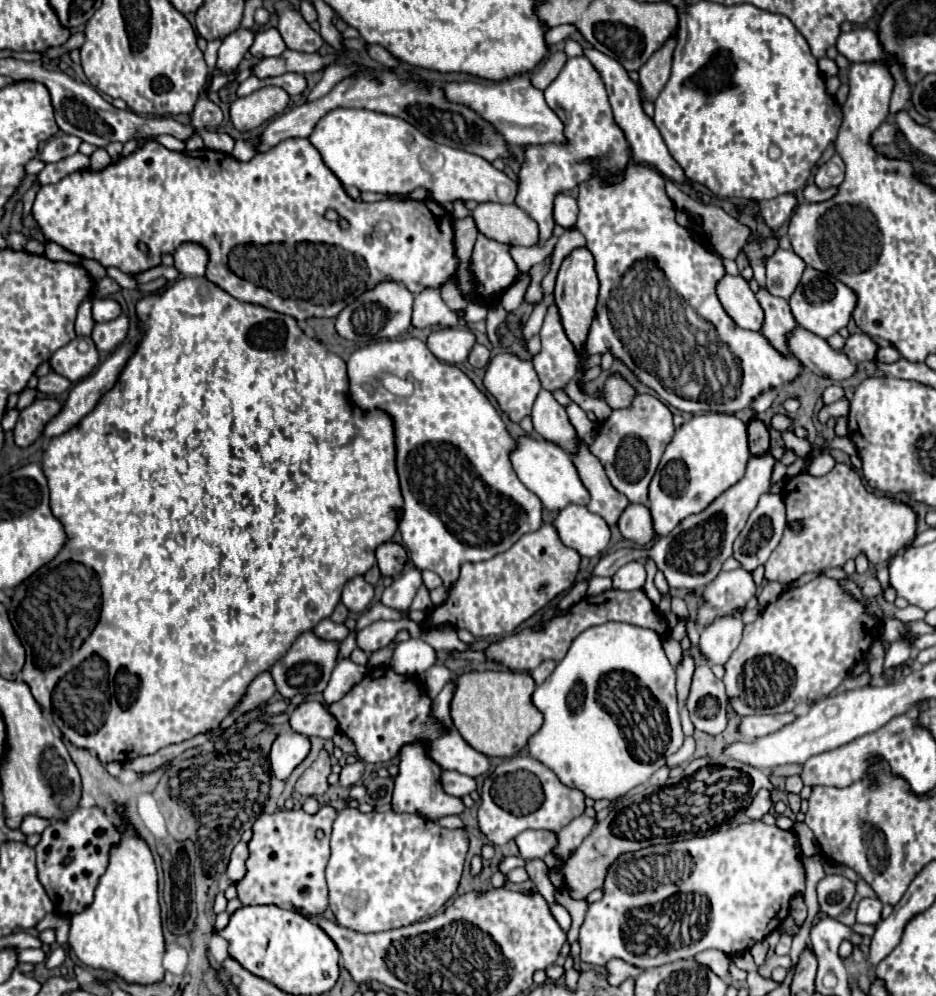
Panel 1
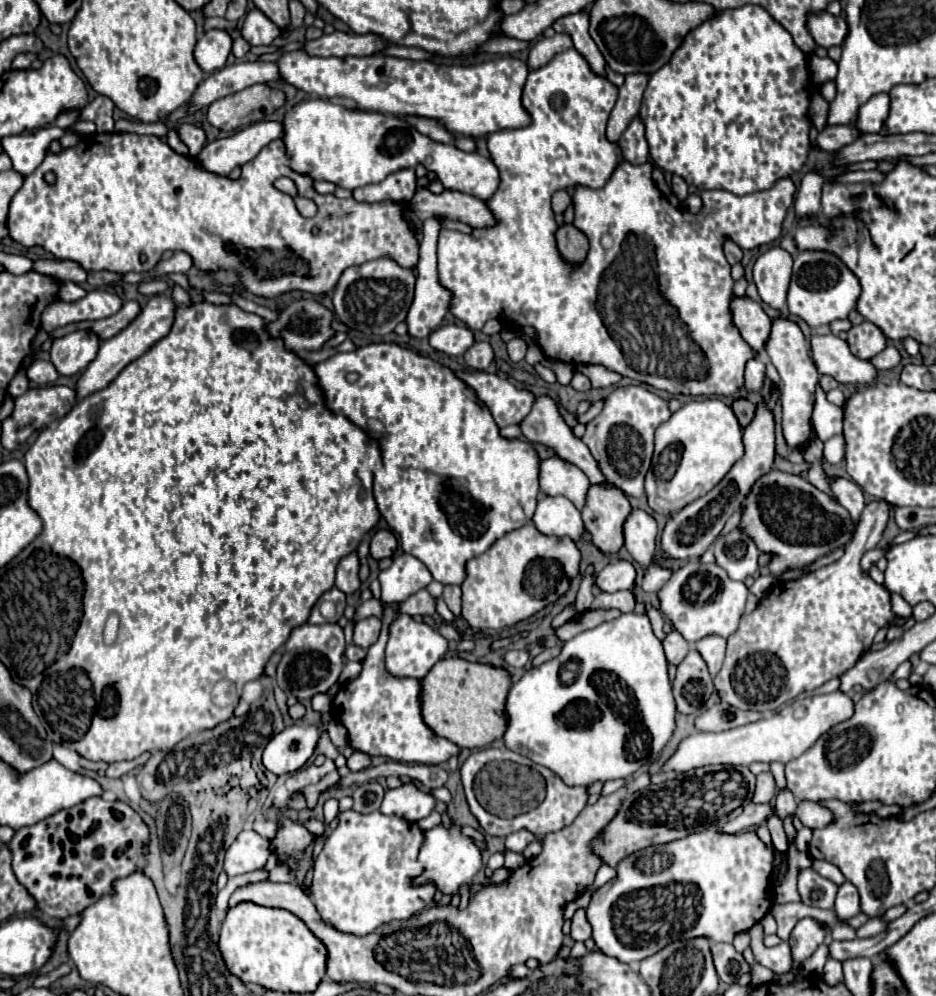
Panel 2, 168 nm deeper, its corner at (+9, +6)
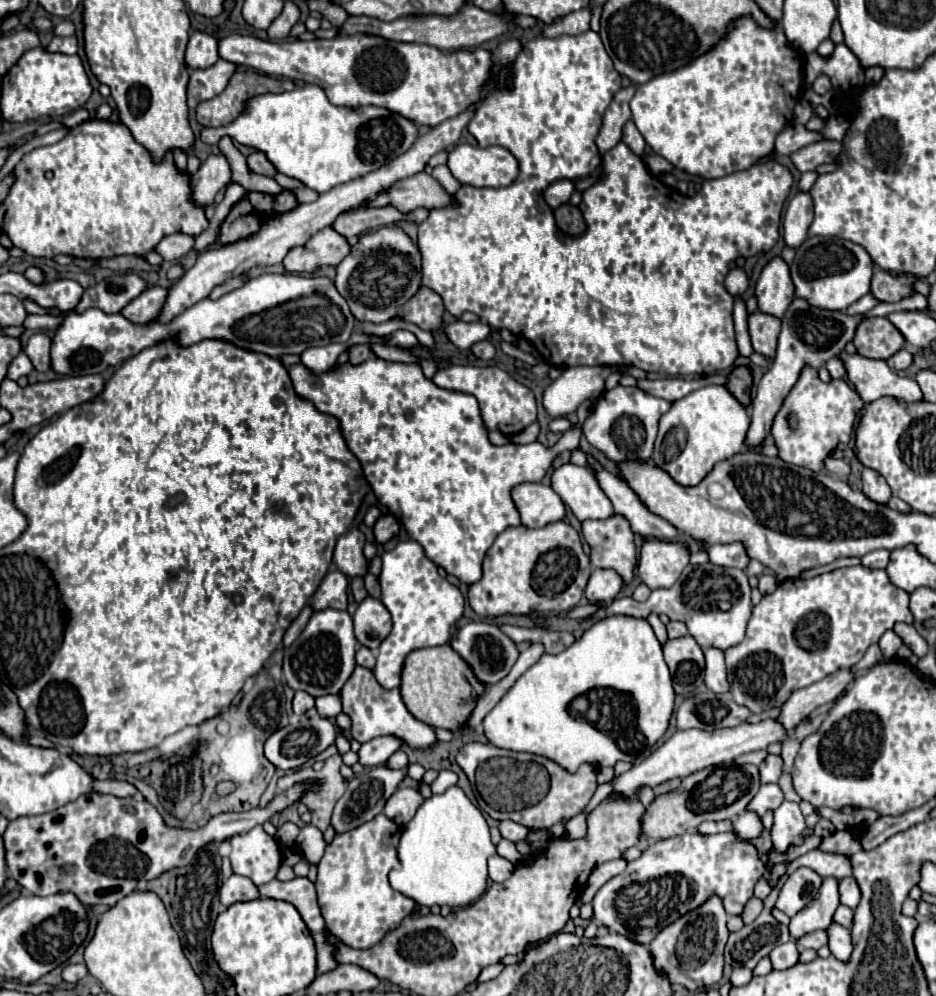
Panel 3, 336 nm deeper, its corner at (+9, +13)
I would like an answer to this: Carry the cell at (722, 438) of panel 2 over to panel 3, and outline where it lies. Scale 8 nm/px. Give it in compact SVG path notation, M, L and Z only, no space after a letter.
M703 386L689 392L681 400L675 400L671 410L661 416L655 452L651 458L681 486L695 486L713 470L717 462L731 458L743 448L749 422L751 418L747 408L725 386Z

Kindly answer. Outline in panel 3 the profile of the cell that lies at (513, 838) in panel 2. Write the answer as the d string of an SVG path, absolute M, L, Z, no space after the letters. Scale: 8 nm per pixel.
M503 820L503 822L499 822L499 832L501 832L503 838L507 838L511 842L519 842L519 840L527 838L529 828L525 828L525 826L521 826L513 820Z

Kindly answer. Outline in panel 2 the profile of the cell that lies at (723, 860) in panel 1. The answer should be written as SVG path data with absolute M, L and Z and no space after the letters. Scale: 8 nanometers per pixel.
M713 827L705 829L705 831L697 831L697 833L691 833L683 839L675 839L667 845L651 845L647 849L641 849L641 851L635 851L631 855L627 855L623 861L619 861L617 865L617 877L613 881L609 881L605 885L605 889L597 889L587 905L587 919L593 927L593 941L597 945L597 949L609 957L615 957L623 963L633 963L633 961L643 961L651 955L655 955L657 951L661 951L663 947L667 947L669 943L673 941L683 941L683 939L695 939L695 937L707 937L709 941L721 941L721 943L731 943L733 937L741 931L749 931L757 921L761 921L767 911L771 911L771 875L773 875L773 863L775 863L775 855L773 851L757 837L755 831L743 831L743 833L735 833L735 835L729 835L729 833L723 833L723 831L717 831Z

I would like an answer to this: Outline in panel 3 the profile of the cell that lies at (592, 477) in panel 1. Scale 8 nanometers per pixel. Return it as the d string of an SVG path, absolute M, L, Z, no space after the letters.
M615 514L607 520L587 520L583 522L583 538L591 546L591 564L593 568L615 570L623 578L623 586L633 580L633 568L637 564L637 548L635 548L635 534L631 532L629 522Z

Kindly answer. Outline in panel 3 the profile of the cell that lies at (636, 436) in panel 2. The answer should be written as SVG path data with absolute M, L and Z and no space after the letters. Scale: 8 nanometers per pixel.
M615 386L613 390L607 390L601 394L593 410L589 412L587 420L583 422L583 434L587 436L589 444L605 452L605 456L613 462L639 458L647 460L653 452L653 442L657 436L657 422L661 414L665 414L671 408L671 404L663 398L655 398L641 388L627 388L627 386Z

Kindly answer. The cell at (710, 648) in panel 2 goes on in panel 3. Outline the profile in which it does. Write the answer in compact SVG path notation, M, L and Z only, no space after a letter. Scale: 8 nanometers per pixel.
M707 648L705 650L705 688L723 694L729 692L729 680L727 680L727 668L725 668L725 658L723 652L717 648Z

